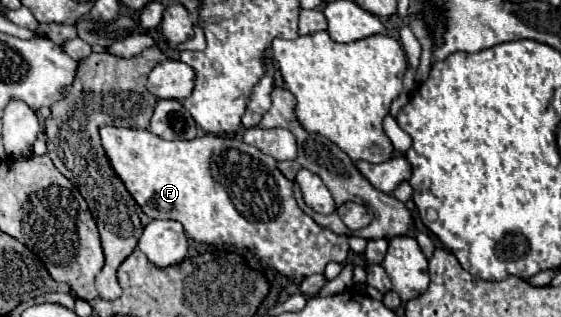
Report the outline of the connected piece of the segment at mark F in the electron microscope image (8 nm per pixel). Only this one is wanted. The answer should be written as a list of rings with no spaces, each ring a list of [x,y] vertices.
[[[100,128],[102,144],[106,156],[126,184],[132,198],[144,210],[148,218],[156,220],[176,220],[184,226],[188,238],[198,244],[216,246],[222,244],[226,248],[250,250],[260,266],[274,270],[276,274],[284,274],[288,278],[306,278],[310,274],[322,274],[328,262],[342,264],[348,258],[350,246],[348,236],[340,236],[330,232],[328,228],[318,226],[308,214],[300,210],[296,204],[292,182],[282,176],[272,156],[262,154],[254,146],[234,138],[234,136],[200,136],[194,140],[164,140],[154,136],[148,130],[132,130],[132,128]]]

